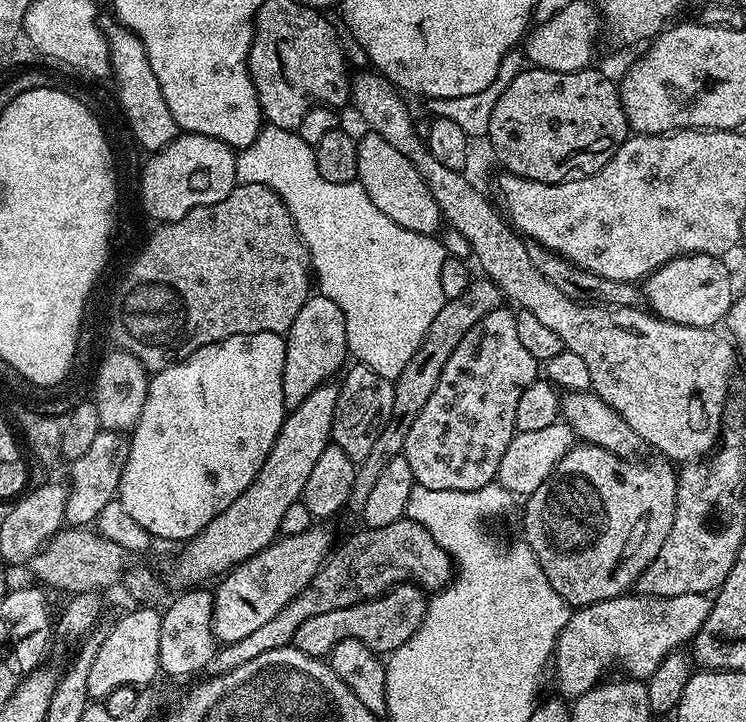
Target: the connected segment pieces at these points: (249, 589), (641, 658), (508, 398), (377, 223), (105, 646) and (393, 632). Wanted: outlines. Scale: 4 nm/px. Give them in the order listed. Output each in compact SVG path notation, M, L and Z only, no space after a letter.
M313 526L297 536L280 536L261 552L235 565L214 588L212 598L212 632L220 644L246 638L258 626L270 622L286 602L299 594L314 578L333 551L332 536L324 528Z
M691 592L677 596L625 594L602 602L594 602L585 608L573 611L572 617L566 622L558 638L554 653L556 684L561 692L559 695L564 698L575 698L586 694L591 688L601 683L605 675L603 672L612 663L621 664L628 671L625 673L631 679L647 681L648 676L654 674L654 670L658 670L658 666L668 654L681 651L685 646L691 645L692 639L706 622L711 609L712 600L705 593Z
M501 306L486 314L486 318L477 322L466 338L458 342L454 354L450 354L450 362L446 362L446 370L442 370L442 378L438 378L438 386L434 386L434 394L430 394L422 414L418 414L414 426L410 426L410 434L406 434L402 455L410 462L410 470L421 489L430 492L482 490L482 486L496 480L502 454L506 454L506 446L510 446L517 434L514 414L518 398L522 398L522 390L538 378L538 361L522 346L516 312L507 307Z
M273 124L261 127L258 138L254 138L250 146L239 149L236 179L241 184L266 186L282 198L308 248L314 284L320 287L317 288L319 295L330 298L330 302L342 310L342 318L346 318L351 359L374 370L374 374L395 382L402 370L406 370L406 362L414 358L418 346L422 346L422 338L426 338L430 322L434 322L438 310L442 310L444 305L442 262L446 262L449 255L443 243L435 235L426 236L406 230L406 226L398 226L398 222L386 218L386 214L370 202L370 194L366 194L358 182L326 182L326 178L318 174L315 147L307 144L299 131L291 128L279 128Z
M136 606L112 629L104 632L104 640L98 646L98 654L90 666L90 678L86 678L88 695L93 701L107 701L111 692L128 688L131 684L148 684L160 672L158 641L162 634L162 615L152 606Z
M397 584L396 587L388 589L380 596L372 600L363 600L360 604L346 606L342 610L330 610L327 614L314 614L314 618L306 618L302 626L294 634L291 647L302 650L302 654L315 656L317 658L327 657L328 653L334 650L334 646L343 640L357 640L362 642L370 651L377 654L390 654L402 646L422 626L424 615L428 609L429 597L425 589L417 588L414 584Z

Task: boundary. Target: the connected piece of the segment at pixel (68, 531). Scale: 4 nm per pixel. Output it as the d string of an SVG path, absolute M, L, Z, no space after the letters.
M65 526L31 560L30 569L41 580L37 580L41 585L49 589L57 588L63 594L100 592L104 588L114 587L123 578L128 560L130 554L125 548L118 546L118 542L110 542L91 527Z

